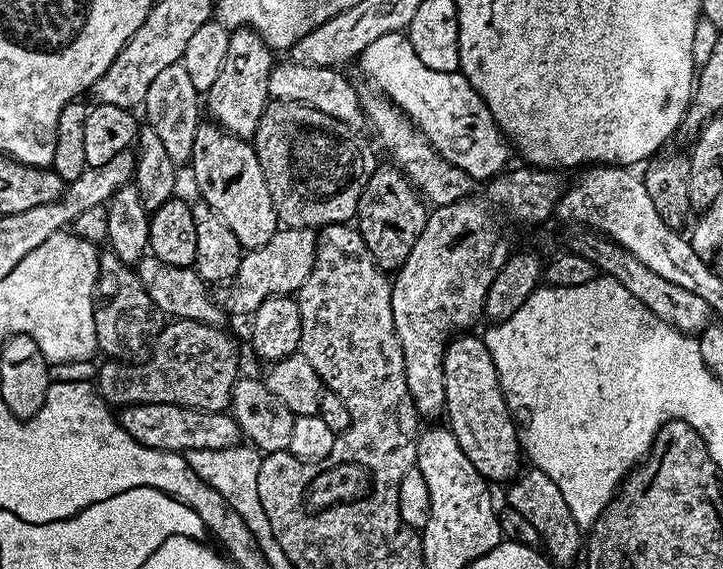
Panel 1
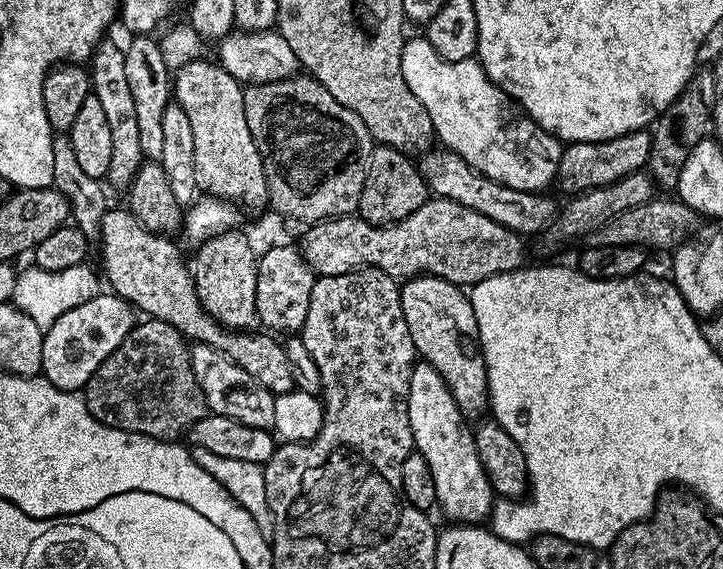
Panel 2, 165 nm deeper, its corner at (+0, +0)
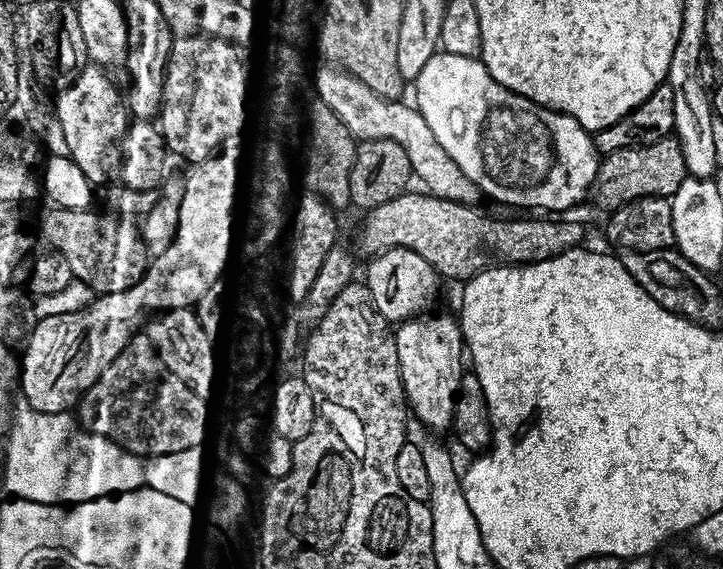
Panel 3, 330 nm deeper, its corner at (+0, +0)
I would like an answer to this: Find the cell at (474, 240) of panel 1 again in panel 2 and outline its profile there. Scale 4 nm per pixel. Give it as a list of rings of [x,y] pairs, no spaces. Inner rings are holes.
[[[641,130],[602,142],[569,143],[565,147],[556,171],[558,185],[560,184],[561,190],[568,192],[567,194],[579,194],[647,169],[651,141],[652,132]]]

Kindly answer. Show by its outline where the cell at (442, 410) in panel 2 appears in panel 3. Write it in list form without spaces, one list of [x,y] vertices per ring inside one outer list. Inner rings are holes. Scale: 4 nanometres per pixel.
[[[444,312],[432,315],[405,320],[395,329],[398,366],[411,415],[426,427],[447,433],[452,427],[460,380],[466,371],[466,341],[455,315],[447,316]]]

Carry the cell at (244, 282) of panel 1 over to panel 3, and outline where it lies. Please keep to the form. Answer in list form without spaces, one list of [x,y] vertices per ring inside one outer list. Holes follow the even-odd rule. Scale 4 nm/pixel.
[[[409,190],[403,196],[394,198],[382,206],[371,209],[367,220],[360,228],[360,248],[368,258],[373,258],[394,247],[405,247],[416,251],[436,268],[441,277],[467,282],[487,268],[502,268],[506,264],[537,264],[554,258],[571,248],[579,248],[585,243],[584,228],[576,220],[568,218],[544,218],[548,220],[495,220],[483,216],[479,207],[459,204],[453,200],[443,200],[423,191]]]

